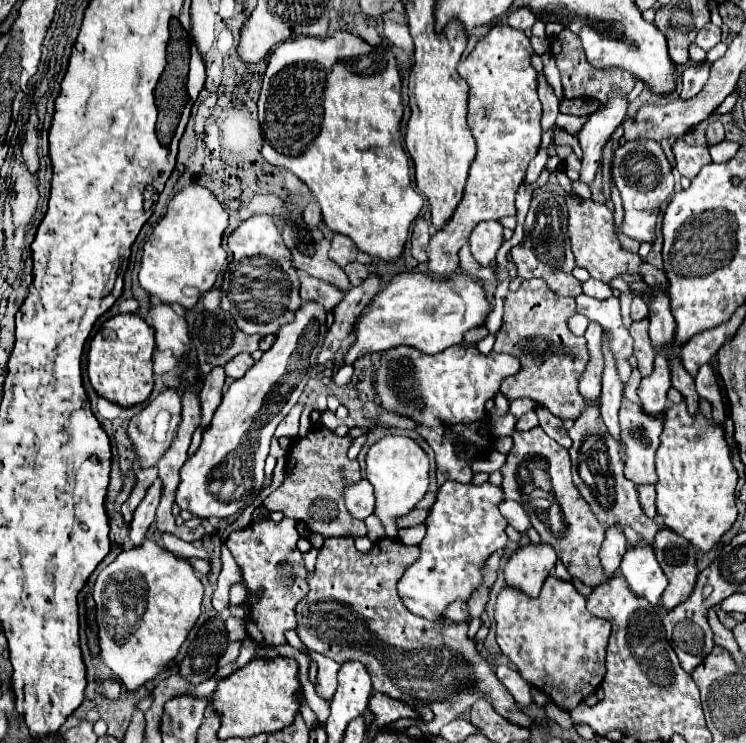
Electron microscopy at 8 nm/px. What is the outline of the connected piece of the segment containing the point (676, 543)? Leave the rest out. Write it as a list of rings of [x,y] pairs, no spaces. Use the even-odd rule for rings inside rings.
[[[666,526],[656,532],[654,548],[658,564],[668,578],[668,586],[662,594],[662,606],[666,610],[672,610],[680,602],[684,602],[684,598],[688,598],[696,584],[698,550],[696,546],[692,546],[692,542],[688,542],[680,534],[672,534],[672,530]]]

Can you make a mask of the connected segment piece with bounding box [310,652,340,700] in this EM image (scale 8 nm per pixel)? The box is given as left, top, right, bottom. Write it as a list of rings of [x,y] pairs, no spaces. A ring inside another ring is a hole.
[[[310,652],[310,654],[318,662],[318,686],[316,686],[316,692],[324,700],[332,700],[332,696],[336,694],[336,688],[338,688],[336,672],[338,672],[340,664],[334,662],[332,658],[322,656],[322,654],[316,654],[316,652]]]

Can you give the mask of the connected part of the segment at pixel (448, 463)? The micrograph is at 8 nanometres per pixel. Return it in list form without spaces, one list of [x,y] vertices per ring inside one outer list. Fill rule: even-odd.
[[[456,344],[442,354],[420,354],[420,350],[412,350],[410,346],[398,346],[384,352],[380,358],[376,390],[382,408],[394,408],[420,424],[416,432],[436,452],[438,486],[448,480],[468,484],[472,480],[472,470],[468,460],[456,456],[456,438],[460,436],[464,440],[468,458],[474,458],[492,446],[492,440],[478,436],[480,424],[486,422],[484,404],[494,398],[500,382],[518,370],[520,362],[516,362],[510,354],[490,352],[488,356],[482,356],[476,346],[470,344]]]

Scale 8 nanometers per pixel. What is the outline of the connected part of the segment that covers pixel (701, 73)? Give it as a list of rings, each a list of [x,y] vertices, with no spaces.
[[[702,62],[698,66],[692,66],[692,68],[686,68],[682,72],[682,94],[680,98],[682,100],[690,100],[692,96],[696,96],[702,88],[704,88],[704,82],[708,80],[708,72],[710,72],[710,64],[708,62]]]

